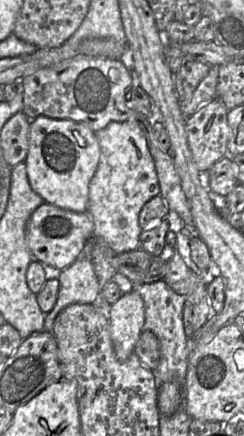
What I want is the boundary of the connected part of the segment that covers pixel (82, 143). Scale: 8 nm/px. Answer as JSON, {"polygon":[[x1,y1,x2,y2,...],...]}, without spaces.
{"polygon":[[39,116,29,127,29,148,25,160,31,188,45,203,76,213,87,213,89,184,100,160,96,133,87,125,67,119]]}

